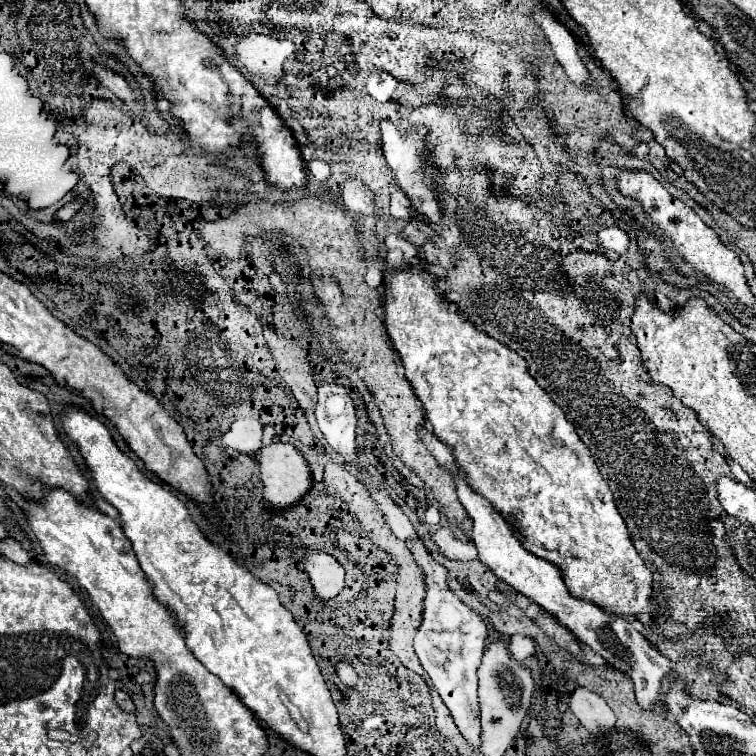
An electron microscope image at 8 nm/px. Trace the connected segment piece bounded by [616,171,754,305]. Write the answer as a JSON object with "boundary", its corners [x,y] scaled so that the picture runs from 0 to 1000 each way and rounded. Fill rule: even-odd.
{"boundary":[[[820,226],[815,242],[817,242],[817,250],[825,258],[833,258],[833,261],[844,263],[852,271],[852,276],[860,282],[862,292],[876,303],[878,311],[889,313],[894,332],[913,351],[918,351],[923,358],[934,361],[947,374],[960,377],[981,403],[995,403],[997,401],[997,390],[992,388],[992,380],[987,374],[984,353],[979,348],[979,340],[971,332],[966,332],[963,327],[958,327],[955,319],[950,316],[947,306],[939,303],[907,269],[889,261],[881,253],[881,247],[876,242],[870,242],[857,226]]]}

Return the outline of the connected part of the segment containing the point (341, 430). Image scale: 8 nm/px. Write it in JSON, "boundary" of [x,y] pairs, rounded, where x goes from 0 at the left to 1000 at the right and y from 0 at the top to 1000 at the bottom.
{"boundary":[[[442,507],[421,509],[421,536],[418,536],[418,557],[431,583],[444,594],[452,604],[468,599],[471,594],[471,546],[466,528],[458,515]]]}

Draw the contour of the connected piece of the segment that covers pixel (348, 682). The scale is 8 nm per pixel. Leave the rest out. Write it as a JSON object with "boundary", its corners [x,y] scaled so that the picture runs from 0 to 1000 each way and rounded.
{"boundary":[[[447,877],[444,880],[444,890],[450,893],[450,901],[458,906],[458,909],[468,909],[474,903],[474,893],[471,888],[460,880],[460,877]]]}

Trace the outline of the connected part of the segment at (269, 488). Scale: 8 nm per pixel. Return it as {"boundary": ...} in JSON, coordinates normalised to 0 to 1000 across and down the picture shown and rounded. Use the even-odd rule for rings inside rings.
{"boundary":[[[373,583],[344,594],[339,599],[339,607],[344,612],[344,634],[349,636],[349,644],[352,644],[352,655],[347,655],[352,673],[360,679],[378,679],[378,676],[392,673],[413,644],[410,618],[405,607],[392,597],[389,589],[373,586]]]}

